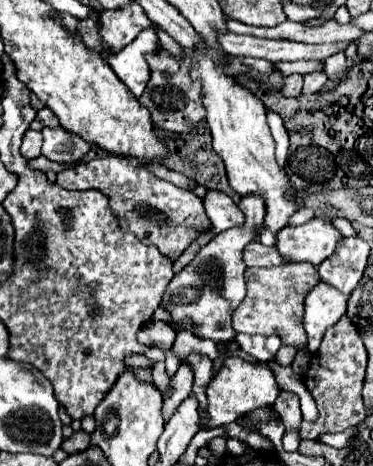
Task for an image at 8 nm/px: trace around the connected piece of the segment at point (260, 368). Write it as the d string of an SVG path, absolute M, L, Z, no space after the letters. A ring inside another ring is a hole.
M227 358L221 370L213 376L207 386L207 410L199 412L201 428L219 428L235 422L241 414L257 410L261 406L271 406L279 396L279 386L275 382L273 372L267 364L249 364L241 358Z

